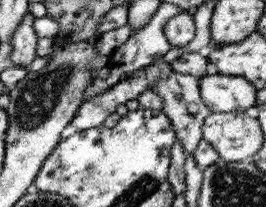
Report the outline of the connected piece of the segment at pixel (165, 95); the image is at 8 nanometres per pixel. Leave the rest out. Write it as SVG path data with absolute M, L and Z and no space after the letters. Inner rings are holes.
M171 73L168 77L158 78L148 84L150 90L161 97L161 110L169 119L174 130L174 135L180 140L183 152L192 154L197 144L202 139L201 125L203 119L210 113L210 110L203 104L199 96L199 83L193 75Z

